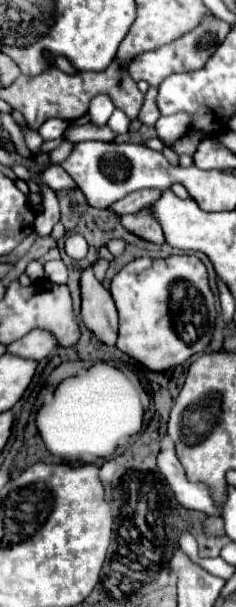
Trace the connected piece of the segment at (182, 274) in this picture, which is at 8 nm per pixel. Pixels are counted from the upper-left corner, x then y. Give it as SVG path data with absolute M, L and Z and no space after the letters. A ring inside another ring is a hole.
M171 255L167 259L135 259L113 277L109 291L119 311L117 347L151 371L165 371L169 367L185 363L195 353L201 353L213 335L217 317L215 295L209 287L207 267L195 255ZM171 293L183 293L183 297L179 299Z

